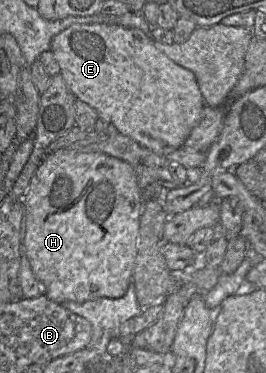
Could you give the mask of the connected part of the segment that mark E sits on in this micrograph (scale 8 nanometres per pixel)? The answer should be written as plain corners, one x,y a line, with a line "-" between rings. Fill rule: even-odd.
74,24
58,33
50,50
68,89
119,133
157,154
183,146
203,118
205,101
194,74
155,47
150,35
117,24

